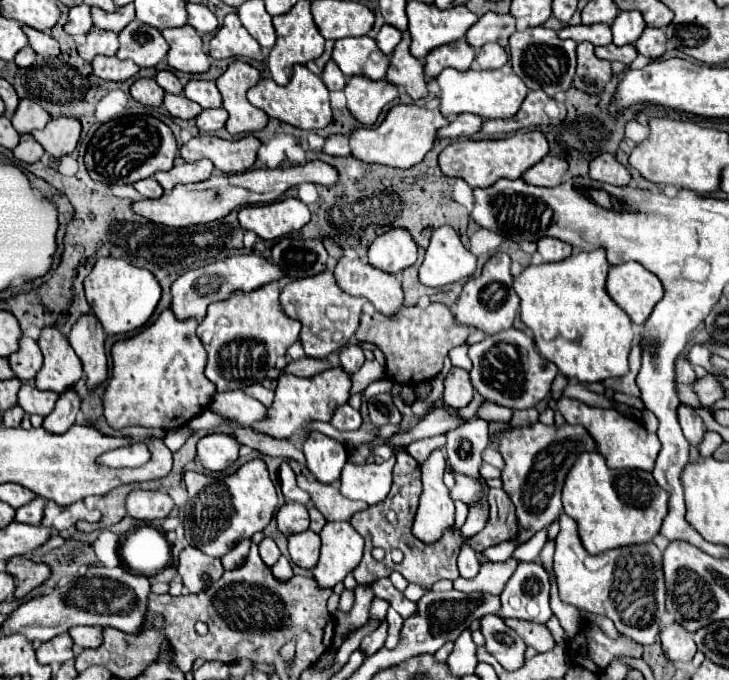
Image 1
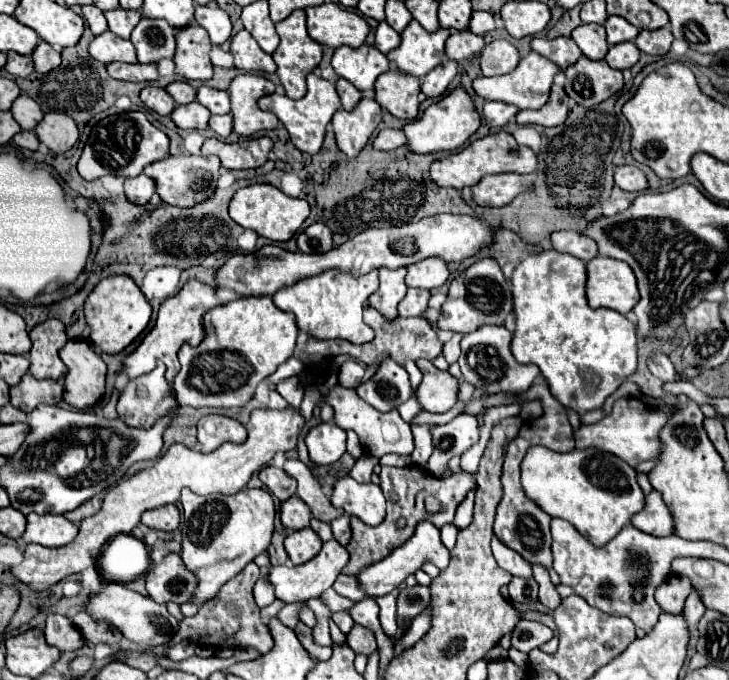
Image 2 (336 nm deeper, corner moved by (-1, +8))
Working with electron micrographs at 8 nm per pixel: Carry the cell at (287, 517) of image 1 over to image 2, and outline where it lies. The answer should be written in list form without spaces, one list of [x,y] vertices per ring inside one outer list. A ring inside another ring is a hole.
[[[291,497],[291,499],[283,501],[279,515],[281,515],[283,527],[289,531],[303,529],[311,521],[311,509],[307,509],[307,503],[299,501],[299,497]]]

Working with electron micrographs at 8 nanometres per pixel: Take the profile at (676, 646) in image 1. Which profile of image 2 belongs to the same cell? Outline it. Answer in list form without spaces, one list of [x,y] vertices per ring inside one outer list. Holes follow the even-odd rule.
[[[669,577],[657,591],[655,591],[655,601],[665,613],[679,615],[683,613],[685,599],[691,593],[691,583],[683,581],[683,577]]]

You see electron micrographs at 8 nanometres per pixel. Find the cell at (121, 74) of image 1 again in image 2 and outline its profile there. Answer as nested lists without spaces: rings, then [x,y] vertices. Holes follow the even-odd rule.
[[[109,63],[107,71],[111,77],[121,81],[155,81],[157,65],[155,63]]]

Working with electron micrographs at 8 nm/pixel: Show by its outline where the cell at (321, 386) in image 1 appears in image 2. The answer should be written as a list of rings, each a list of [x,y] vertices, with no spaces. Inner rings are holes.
[[[259,409],[251,413],[251,421],[247,423],[249,437],[243,445],[227,445],[223,443],[219,449],[211,453],[193,451],[185,445],[171,445],[169,451],[155,461],[153,467],[135,473],[133,477],[119,481],[113,485],[99,509],[97,515],[87,517],[79,525],[77,537],[59,549],[47,549],[43,545],[27,545],[25,559],[17,567],[11,567],[13,575],[27,583],[31,589],[41,591],[59,583],[67,575],[81,573],[89,565],[97,563],[99,553],[103,551],[105,543],[115,537],[117,533],[131,533],[133,527],[141,521],[141,513],[159,505],[175,503],[181,495],[183,487],[189,487],[197,495],[211,495],[211,493],[237,493],[247,487],[249,477],[259,471],[261,467],[269,465],[277,451],[291,451],[297,447],[297,439],[305,429],[305,419],[299,409]]]

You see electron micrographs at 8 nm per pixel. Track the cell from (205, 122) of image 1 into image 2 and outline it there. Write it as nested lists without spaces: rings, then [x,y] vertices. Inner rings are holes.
[[[227,113],[227,115],[211,115],[209,127],[211,127],[217,135],[227,137],[227,135],[233,131],[233,117],[231,117],[231,113]]]

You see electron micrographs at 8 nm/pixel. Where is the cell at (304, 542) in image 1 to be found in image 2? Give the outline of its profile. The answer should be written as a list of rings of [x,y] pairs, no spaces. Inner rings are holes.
[[[311,527],[293,531],[285,539],[285,549],[287,549],[293,565],[301,565],[301,563],[313,559],[321,551],[321,545],[323,545],[323,541]]]

